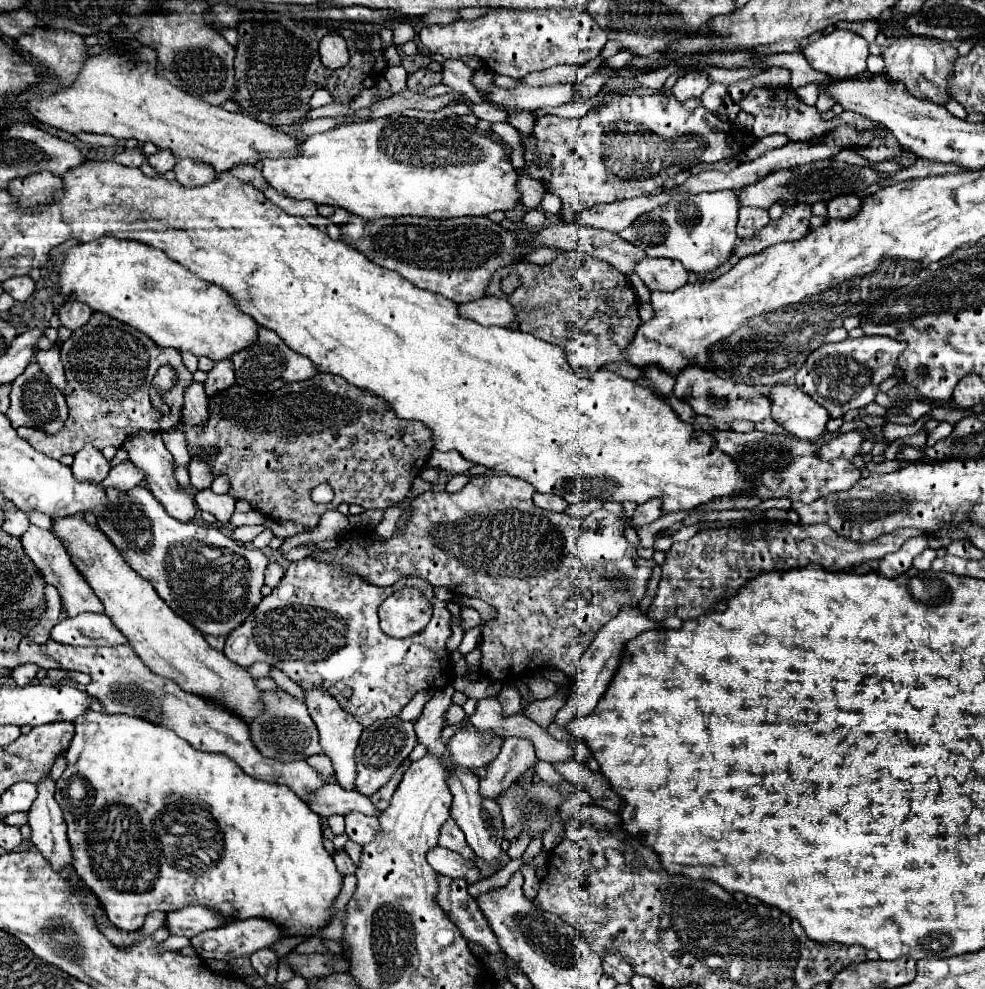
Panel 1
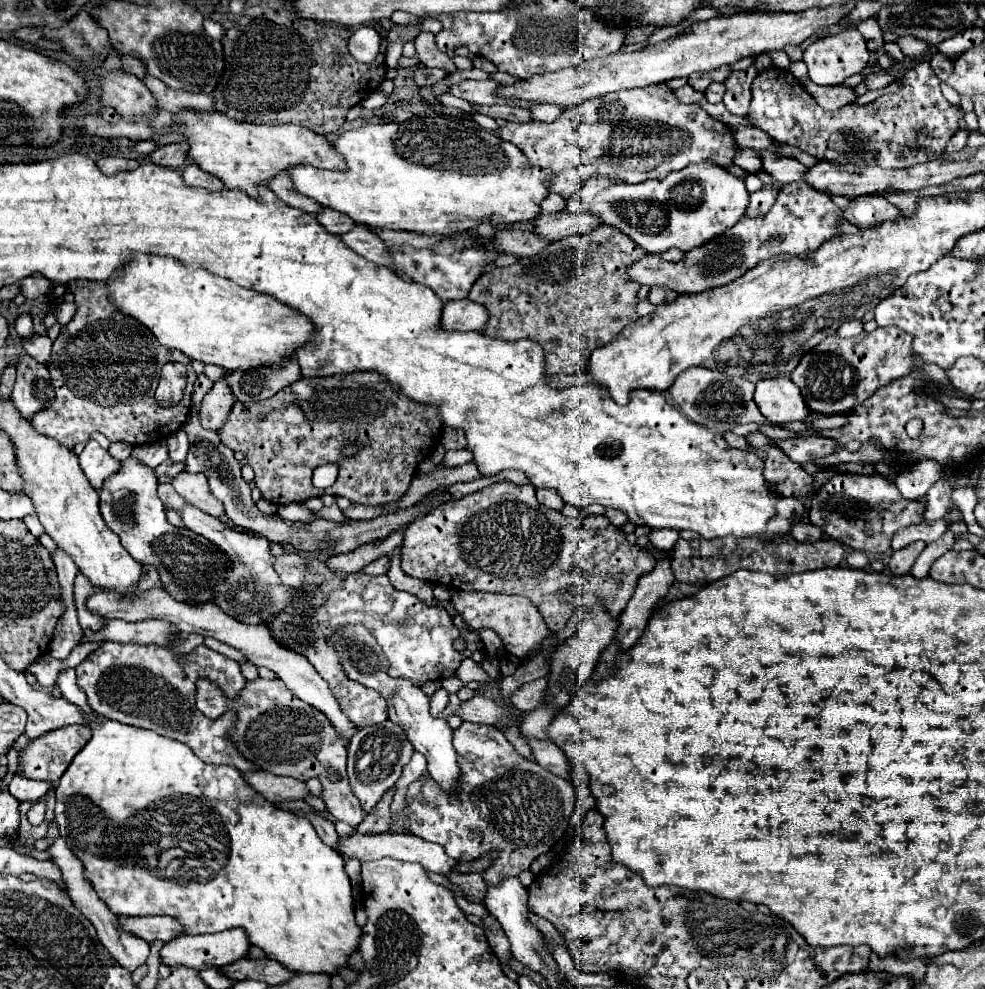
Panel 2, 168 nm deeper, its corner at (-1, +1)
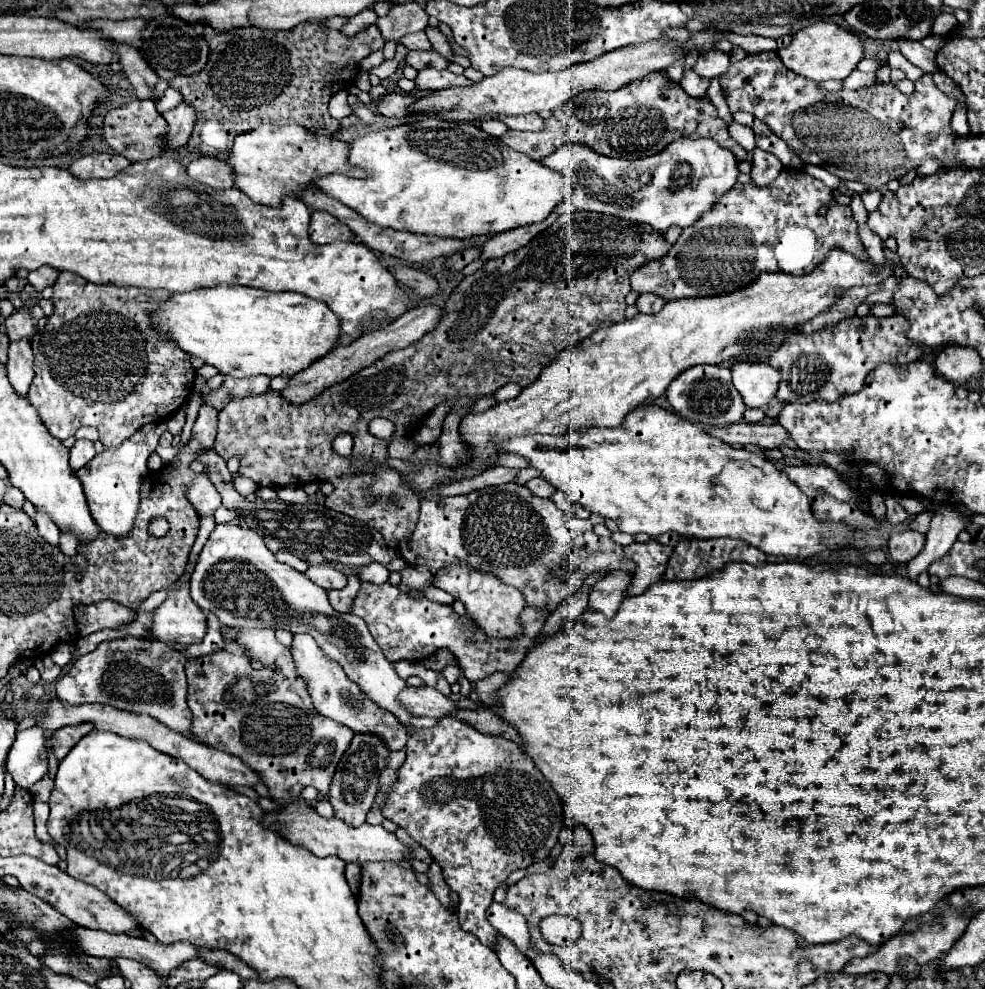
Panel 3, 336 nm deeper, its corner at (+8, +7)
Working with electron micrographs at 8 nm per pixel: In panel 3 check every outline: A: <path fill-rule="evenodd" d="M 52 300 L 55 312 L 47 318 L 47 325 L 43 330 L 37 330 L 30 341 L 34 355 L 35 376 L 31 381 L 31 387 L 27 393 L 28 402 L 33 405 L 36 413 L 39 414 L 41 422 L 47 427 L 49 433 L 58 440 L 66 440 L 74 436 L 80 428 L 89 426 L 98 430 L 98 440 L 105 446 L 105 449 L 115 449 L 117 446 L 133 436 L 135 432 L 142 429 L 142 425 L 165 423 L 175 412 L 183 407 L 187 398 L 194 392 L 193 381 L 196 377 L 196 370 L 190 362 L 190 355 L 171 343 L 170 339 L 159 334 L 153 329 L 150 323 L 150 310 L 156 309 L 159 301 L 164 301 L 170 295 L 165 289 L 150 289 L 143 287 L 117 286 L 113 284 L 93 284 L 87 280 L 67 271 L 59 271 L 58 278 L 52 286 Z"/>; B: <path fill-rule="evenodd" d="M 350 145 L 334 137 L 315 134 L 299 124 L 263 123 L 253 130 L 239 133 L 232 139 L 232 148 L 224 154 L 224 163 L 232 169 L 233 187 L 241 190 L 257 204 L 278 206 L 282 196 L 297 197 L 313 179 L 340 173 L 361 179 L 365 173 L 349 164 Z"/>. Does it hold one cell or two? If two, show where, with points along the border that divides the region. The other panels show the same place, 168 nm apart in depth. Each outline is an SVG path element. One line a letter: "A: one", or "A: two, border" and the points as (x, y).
A: one
B: one

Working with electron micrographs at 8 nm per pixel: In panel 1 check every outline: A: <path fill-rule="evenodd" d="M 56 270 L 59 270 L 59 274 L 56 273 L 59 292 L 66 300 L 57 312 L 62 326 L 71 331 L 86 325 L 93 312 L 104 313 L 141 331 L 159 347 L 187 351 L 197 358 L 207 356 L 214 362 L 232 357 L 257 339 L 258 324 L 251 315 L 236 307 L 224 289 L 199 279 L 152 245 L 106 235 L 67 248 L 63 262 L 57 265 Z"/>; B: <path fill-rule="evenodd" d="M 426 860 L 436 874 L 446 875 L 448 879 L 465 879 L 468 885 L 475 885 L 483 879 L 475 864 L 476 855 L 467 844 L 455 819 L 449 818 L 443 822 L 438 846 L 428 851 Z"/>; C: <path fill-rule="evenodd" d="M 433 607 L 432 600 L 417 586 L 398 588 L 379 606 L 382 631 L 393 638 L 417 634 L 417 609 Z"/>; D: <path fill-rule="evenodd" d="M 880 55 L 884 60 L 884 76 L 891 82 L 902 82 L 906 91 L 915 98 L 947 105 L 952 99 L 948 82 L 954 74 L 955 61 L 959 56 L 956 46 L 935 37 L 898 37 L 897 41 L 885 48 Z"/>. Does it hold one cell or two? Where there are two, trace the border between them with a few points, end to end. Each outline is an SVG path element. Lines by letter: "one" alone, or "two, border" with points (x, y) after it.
A: two, border (66, 300), (73, 299), (84, 302), (93, 311)
B: two, border (438, 846), (450, 848), (462, 856), (474, 860)
C: one
D: one

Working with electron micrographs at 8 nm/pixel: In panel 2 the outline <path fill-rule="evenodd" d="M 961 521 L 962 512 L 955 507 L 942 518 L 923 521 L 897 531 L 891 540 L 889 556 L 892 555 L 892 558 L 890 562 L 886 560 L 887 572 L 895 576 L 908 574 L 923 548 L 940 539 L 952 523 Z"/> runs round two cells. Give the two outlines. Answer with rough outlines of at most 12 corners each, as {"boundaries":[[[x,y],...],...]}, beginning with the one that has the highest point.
{"boundaries":[[[951,508],[944,517],[923,521],[900,531],[891,540],[890,552],[912,542],[931,544],[961,522],[962,512]],[[917,541],[890,552],[887,572],[908,574],[926,545]]]}

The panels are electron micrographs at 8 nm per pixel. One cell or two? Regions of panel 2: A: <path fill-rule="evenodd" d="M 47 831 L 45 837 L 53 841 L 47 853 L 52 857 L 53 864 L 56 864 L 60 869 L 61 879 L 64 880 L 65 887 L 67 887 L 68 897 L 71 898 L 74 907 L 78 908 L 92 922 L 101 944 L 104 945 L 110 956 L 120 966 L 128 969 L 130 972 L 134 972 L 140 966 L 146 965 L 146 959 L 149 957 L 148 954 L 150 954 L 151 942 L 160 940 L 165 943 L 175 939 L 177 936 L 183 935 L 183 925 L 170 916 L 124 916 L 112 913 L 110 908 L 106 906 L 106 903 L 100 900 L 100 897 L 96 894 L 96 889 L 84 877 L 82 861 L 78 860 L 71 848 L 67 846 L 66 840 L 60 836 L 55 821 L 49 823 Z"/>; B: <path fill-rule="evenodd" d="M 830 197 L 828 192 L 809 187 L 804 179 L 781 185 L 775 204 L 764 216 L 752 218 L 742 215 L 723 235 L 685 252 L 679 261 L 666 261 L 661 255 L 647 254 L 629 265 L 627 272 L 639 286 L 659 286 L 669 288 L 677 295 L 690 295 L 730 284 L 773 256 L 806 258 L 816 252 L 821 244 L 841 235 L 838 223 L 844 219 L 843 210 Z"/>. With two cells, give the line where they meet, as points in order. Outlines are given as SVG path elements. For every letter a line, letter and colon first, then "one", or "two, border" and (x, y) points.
A: two, border (116, 915), (115, 918), (118, 924), (125, 931), (142, 937), (149, 943)
B: one

